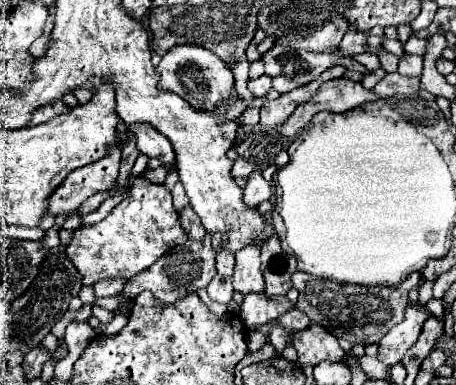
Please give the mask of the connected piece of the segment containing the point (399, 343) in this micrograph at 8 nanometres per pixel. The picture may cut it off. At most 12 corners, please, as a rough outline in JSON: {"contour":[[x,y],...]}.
{"contour":[[410,302],[404,320],[382,338],[378,360],[388,368],[418,340],[430,314]]}

